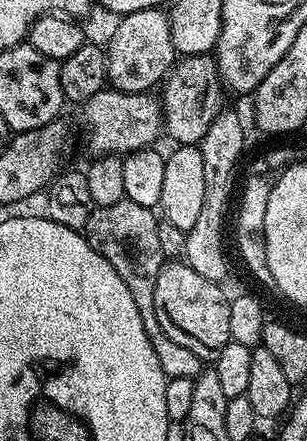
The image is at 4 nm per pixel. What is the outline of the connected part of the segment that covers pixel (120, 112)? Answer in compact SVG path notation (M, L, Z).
M105 87L97 95L82 102L83 125L87 128L87 145L92 154L114 153L126 155L156 144L159 133L164 132L163 106L158 96L146 93L122 93Z

